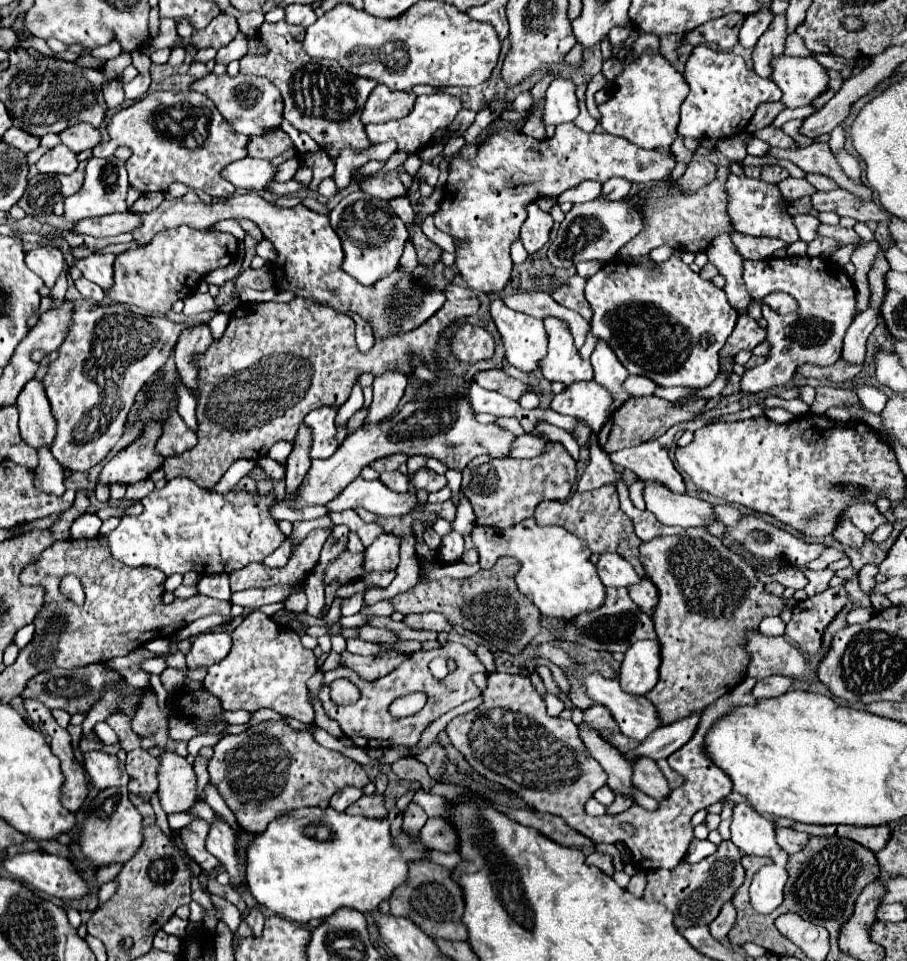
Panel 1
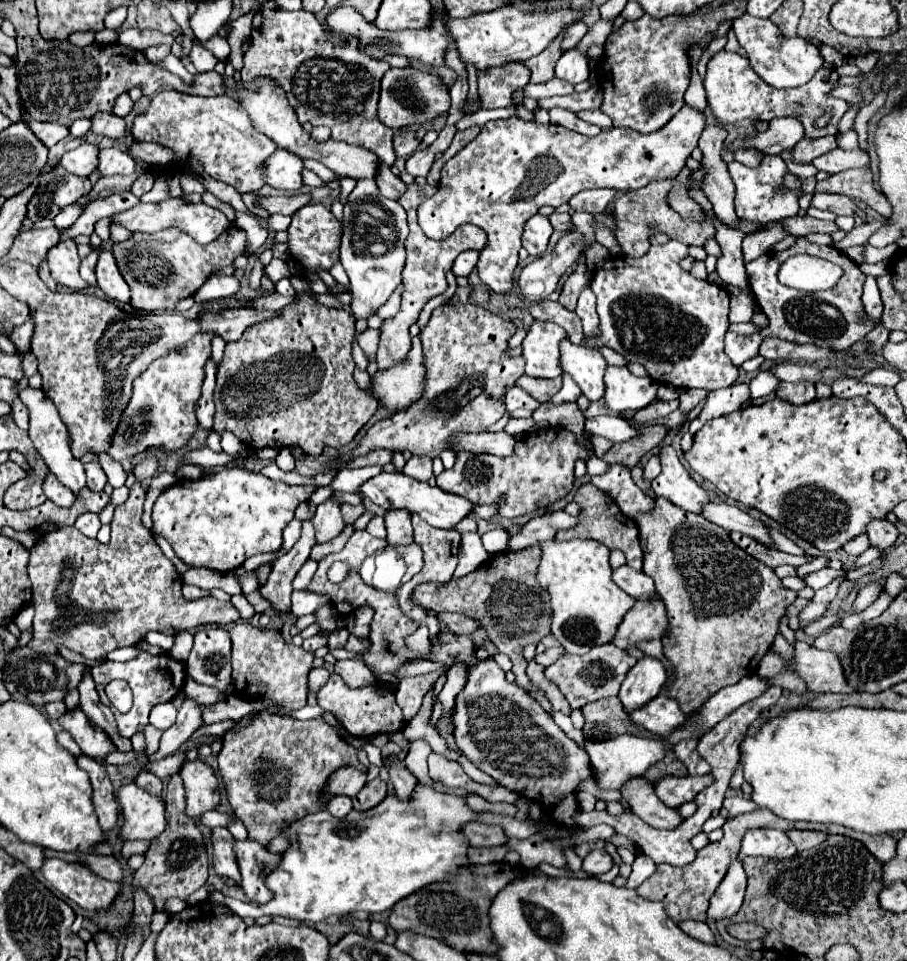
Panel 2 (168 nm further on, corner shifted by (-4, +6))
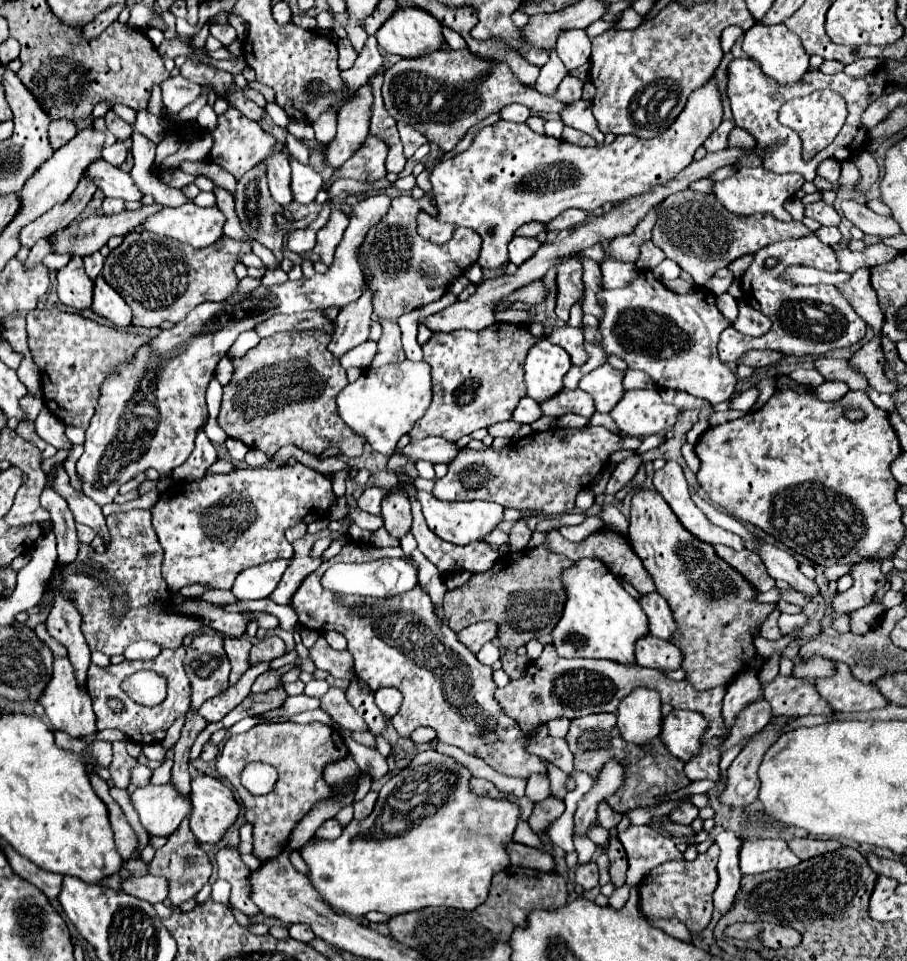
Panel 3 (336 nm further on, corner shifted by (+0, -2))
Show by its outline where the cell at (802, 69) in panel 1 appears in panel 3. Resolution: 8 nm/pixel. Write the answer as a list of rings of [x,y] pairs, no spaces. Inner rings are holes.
[[[756,23],[754,27],[750,27],[744,33],[742,51],[750,59],[758,61],[762,73],[766,77],[774,79],[778,85],[796,85],[798,81],[802,81],[804,73],[808,71],[808,59],[810,59],[810,55],[802,49],[802,43],[800,43],[798,35],[794,35],[790,29],[786,29],[786,25]]]

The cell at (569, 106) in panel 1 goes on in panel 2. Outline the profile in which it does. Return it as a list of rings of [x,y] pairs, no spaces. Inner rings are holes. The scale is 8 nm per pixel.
[[[570,49],[566,51],[556,65],[556,75],[560,79],[566,79],[568,83],[576,85],[588,79],[588,59],[584,53],[580,53],[578,49]]]

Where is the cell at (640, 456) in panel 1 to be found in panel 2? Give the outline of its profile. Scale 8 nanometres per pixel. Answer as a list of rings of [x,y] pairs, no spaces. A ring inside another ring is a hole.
[[[670,445],[660,449],[660,461],[662,473],[660,479],[654,479],[654,493],[666,497],[684,511],[702,515],[704,505],[710,503],[708,493],[690,477]]]

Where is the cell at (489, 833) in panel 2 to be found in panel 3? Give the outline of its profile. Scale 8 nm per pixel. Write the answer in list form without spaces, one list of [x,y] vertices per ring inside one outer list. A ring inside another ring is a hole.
[[[508,843],[506,845],[506,853],[508,853],[512,865],[530,867],[530,869],[536,869],[536,871],[554,869],[552,855],[544,853],[540,849],[534,849],[534,847],[528,847],[528,845],[520,845],[520,843]]]

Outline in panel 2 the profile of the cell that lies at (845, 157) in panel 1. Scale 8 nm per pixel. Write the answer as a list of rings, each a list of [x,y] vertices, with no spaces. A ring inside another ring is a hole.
[[[856,131],[840,133],[836,137],[836,141],[838,141],[838,147],[842,147],[842,149],[858,149],[858,135],[856,135]]]

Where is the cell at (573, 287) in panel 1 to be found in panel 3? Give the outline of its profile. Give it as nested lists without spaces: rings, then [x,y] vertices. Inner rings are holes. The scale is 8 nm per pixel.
[[[578,259],[562,261],[558,267],[558,303],[556,303],[556,315],[562,321],[570,319],[570,307],[574,301],[582,295],[582,263]]]

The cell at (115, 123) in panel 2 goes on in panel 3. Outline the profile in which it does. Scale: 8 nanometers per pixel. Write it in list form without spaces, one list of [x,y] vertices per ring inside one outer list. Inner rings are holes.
[[[108,111],[108,113],[104,115],[104,119],[106,119],[108,131],[110,131],[118,141],[130,139],[130,135],[132,135],[132,125],[128,125],[126,121],[122,121],[114,111]]]

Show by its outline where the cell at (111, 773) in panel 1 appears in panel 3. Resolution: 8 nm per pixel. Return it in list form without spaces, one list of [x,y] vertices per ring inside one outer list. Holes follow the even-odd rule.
[[[68,657],[54,659],[54,675],[50,679],[50,685],[46,685],[46,693],[40,697],[38,703],[46,709],[48,721],[56,731],[64,731],[74,739],[82,739],[82,737],[98,733],[90,695],[78,689],[76,679],[74,679],[74,669],[72,669]]]

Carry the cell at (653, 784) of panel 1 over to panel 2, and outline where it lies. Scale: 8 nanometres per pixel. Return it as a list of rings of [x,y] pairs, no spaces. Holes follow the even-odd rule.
[[[688,775],[688,777],[666,777],[656,781],[654,789],[656,795],[672,809],[678,809],[680,805],[694,801],[694,797],[710,787],[714,783],[714,777],[710,775]]]

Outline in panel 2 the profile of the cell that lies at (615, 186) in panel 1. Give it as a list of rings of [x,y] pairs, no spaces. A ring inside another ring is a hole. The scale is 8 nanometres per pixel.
[[[592,189],[592,191],[580,191],[574,195],[568,205],[574,211],[586,211],[586,213],[602,213],[608,203],[612,203],[616,191],[614,189]]]

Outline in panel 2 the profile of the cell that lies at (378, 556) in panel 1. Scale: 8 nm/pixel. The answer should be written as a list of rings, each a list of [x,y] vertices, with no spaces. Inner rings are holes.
[[[390,509],[384,513],[388,543],[390,545],[408,545],[414,541],[414,531],[410,523],[410,513],[406,509]]]

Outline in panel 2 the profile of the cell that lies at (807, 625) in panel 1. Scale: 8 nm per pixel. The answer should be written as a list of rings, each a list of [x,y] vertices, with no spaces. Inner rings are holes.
[[[798,597],[794,603],[790,603],[790,605],[786,607],[786,613],[784,613],[784,615],[788,617],[788,627],[790,627],[792,631],[796,631],[796,629],[798,629],[798,613],[800,613],[800,611],[802,611],[802,607],[804,607],[804,605],[808,605],[808,603],[810,603],[810,601],[806,601],[806,599],[800,599],[800,597]]]

